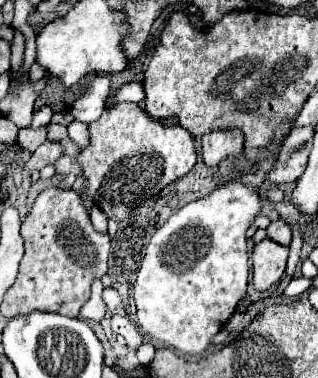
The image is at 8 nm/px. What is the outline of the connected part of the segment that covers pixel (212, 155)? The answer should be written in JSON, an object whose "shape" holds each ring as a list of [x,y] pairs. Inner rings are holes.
{"shape":[[[218,129],[202,137],[202,157],[206,165],[218,165],[228,157],[242,153],[244,135],[240,129]]]}

